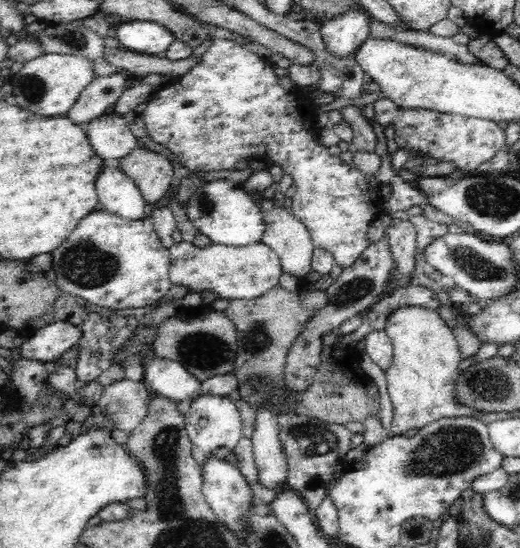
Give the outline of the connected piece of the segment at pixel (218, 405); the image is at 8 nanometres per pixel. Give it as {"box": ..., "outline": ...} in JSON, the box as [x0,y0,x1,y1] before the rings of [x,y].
{"box":[184,394,242,459],"outline":[[[213,394],[197,396],[184,414],[184,427],[193,445],[203,451],[207,457],[225,459],[225,456],[234,451],[242,435],[242,417],[235,402],[229,396],[219,397]]]}

